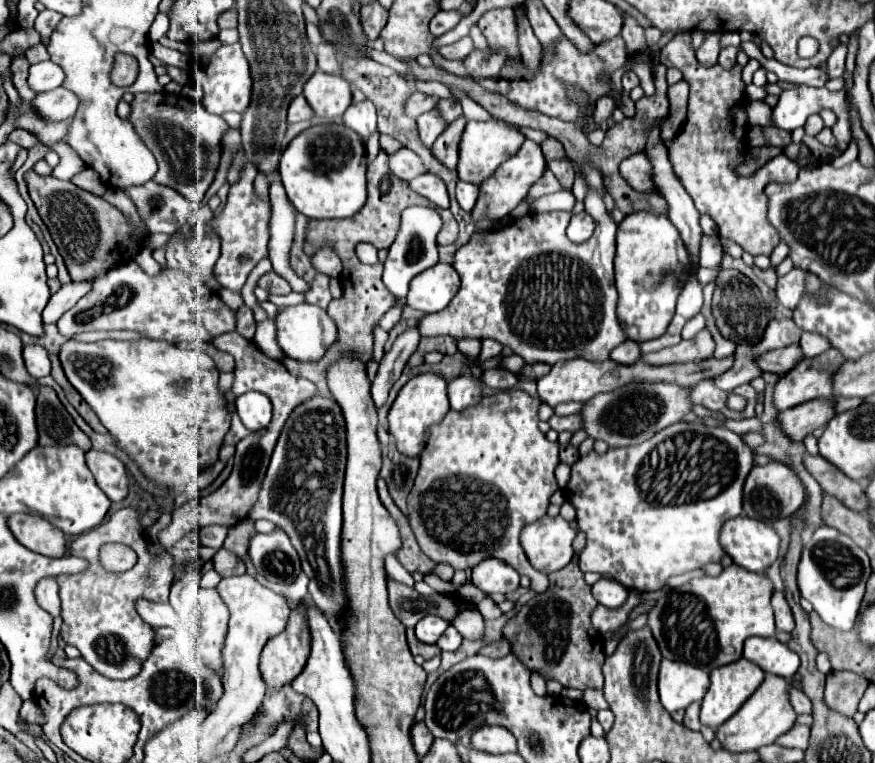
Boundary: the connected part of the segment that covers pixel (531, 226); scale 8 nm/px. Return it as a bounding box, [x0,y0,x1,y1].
[418,160,628,364]

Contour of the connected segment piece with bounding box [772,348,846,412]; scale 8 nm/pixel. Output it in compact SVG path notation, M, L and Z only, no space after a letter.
M834 348L816 358L798 362L782 380L778 380L772 394L774 408L782 412L808 400L832 396L830 378L844 362L844 356L840 356Z

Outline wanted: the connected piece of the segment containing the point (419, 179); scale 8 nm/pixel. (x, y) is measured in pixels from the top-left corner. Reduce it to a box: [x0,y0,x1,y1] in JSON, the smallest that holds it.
[408,174,448,208]

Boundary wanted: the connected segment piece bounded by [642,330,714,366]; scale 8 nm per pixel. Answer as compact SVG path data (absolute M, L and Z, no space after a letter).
M702 330L696 338L692 340L682 340L676 346L644 354L642 360L652 366L662 366L662 364L674 364L674 362L696 362L696 360L706 360L714 354L714 340L708 330Z

